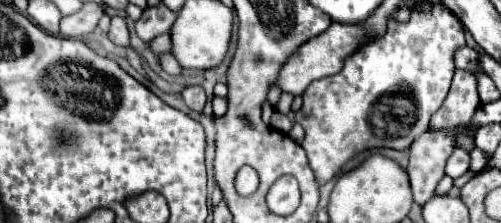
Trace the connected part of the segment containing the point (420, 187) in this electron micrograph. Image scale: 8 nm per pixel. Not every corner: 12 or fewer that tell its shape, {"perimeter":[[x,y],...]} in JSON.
{"perimeter":[[426,131],[410,147],[414,201],[436,195],[456,131]]}

